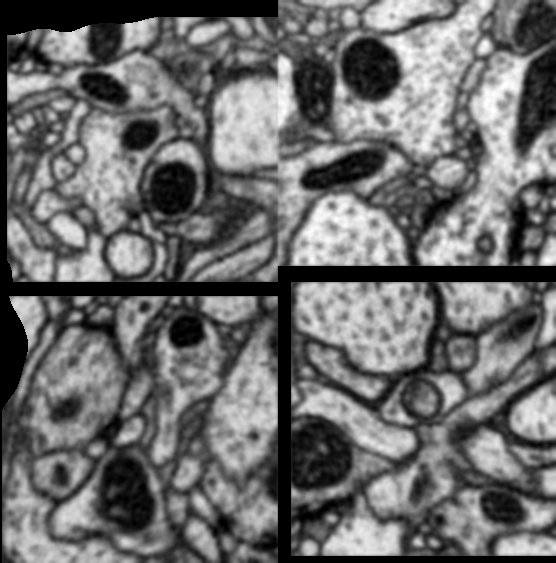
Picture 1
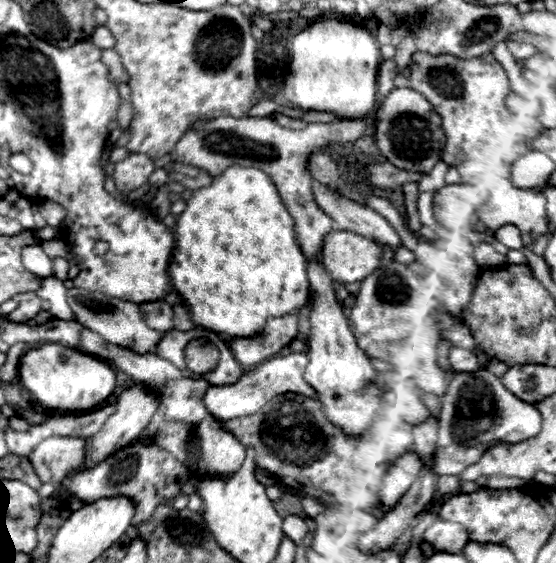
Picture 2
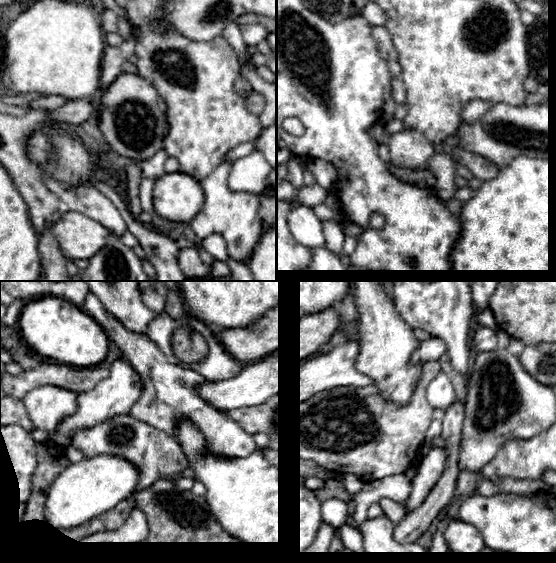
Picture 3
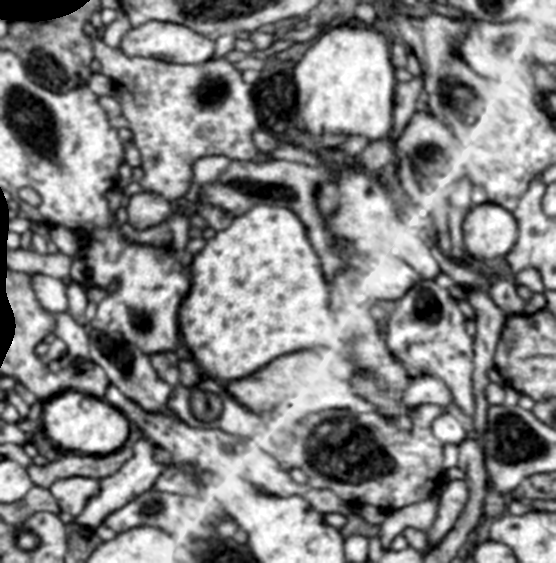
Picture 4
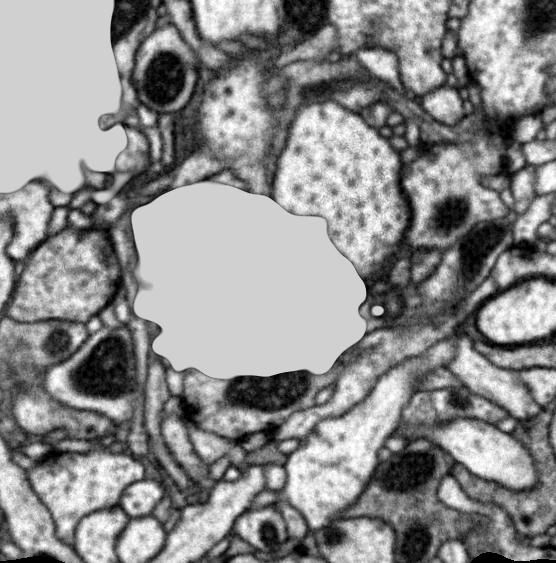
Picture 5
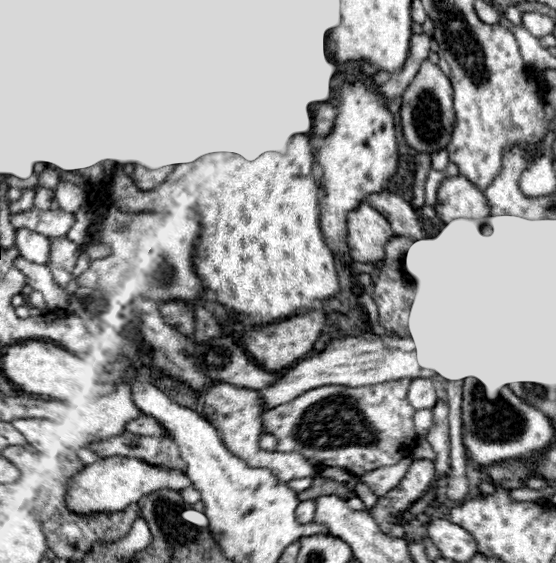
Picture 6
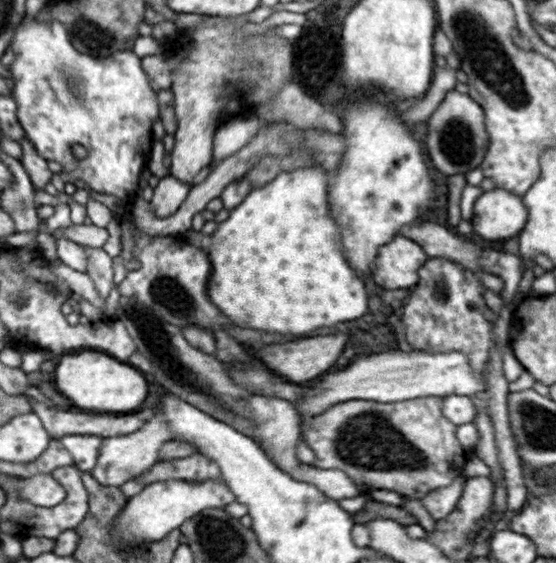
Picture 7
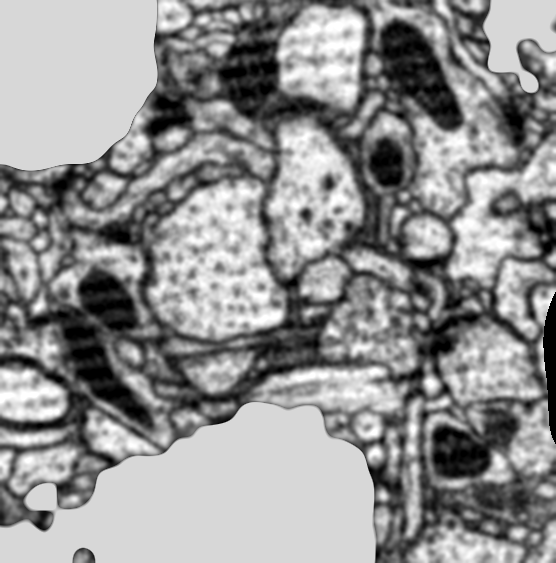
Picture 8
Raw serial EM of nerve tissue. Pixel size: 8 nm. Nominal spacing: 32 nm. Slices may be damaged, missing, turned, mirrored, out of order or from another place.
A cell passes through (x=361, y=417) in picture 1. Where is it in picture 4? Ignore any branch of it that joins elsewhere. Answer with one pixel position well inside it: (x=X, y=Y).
(x=330, y=388)

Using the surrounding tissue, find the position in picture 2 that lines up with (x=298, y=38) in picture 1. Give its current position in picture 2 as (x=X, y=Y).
(x=288, y=16)

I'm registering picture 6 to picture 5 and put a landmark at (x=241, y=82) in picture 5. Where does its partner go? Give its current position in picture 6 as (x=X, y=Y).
(x=361, y=112)

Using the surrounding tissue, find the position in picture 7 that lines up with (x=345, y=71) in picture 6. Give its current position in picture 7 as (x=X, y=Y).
(x=355, y=101)

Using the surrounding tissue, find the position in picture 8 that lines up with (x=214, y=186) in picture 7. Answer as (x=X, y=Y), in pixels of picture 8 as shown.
(x=157, y=180)

